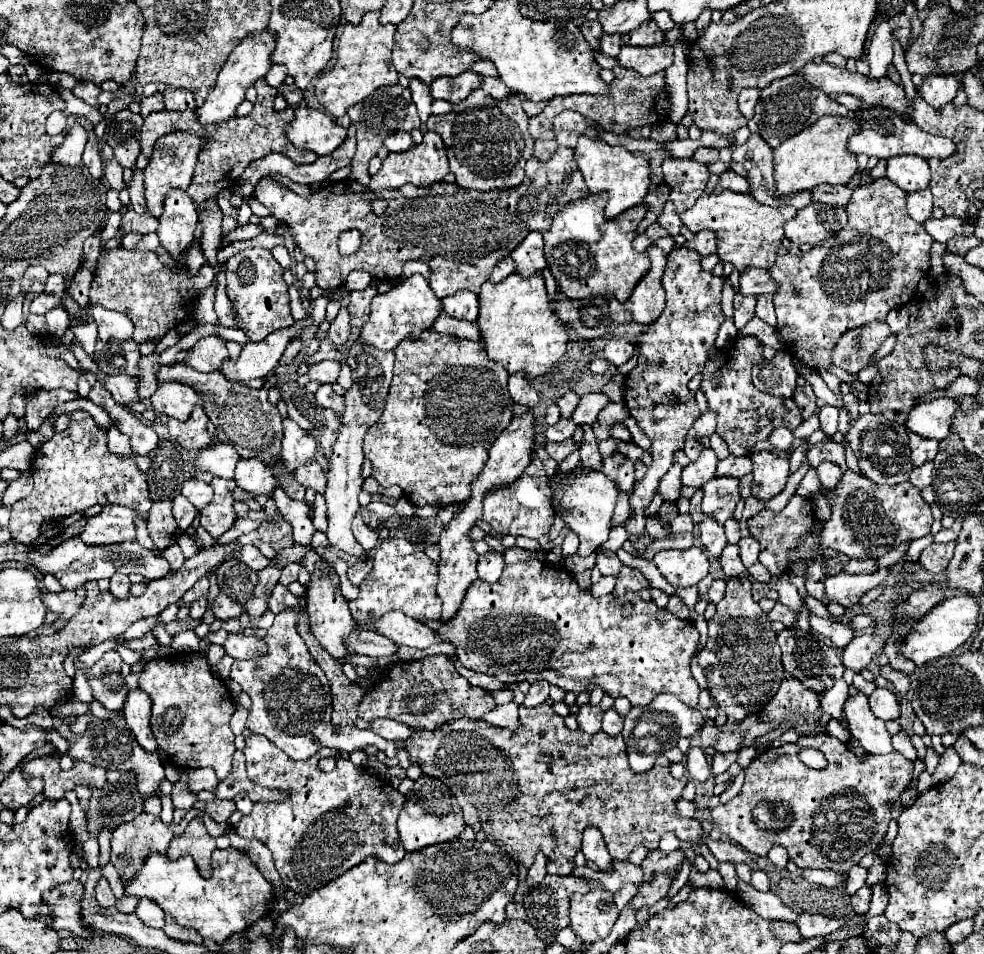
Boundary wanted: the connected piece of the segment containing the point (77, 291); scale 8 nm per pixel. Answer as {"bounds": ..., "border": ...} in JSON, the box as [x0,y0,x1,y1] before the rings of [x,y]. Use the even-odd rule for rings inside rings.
{"bounds":[72,267,92,307],"border":[[[80,267],[76,281],[72,281],[72,295],[76,301],[82,303],[82,307],[88,305],[88,291],[90,291],[90,283],[92,283],[92,273],[86,267]]]}

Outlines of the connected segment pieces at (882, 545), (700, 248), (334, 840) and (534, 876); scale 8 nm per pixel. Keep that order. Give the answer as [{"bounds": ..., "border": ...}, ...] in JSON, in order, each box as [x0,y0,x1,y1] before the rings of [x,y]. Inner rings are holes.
[{"bounds":[796,467,934,559],"border":[[[810,467],[796,493],[802,497],[816,497],[820,493],[828,499],[832,515],[822,529],[822,543],[842,551],[850,559],[878,559],[884,553],[896,549],[902,541],[912,541],[928,535],[934,521],[930,505],[920,497],[920,489],[916,489],[912,483],[878,485],[864,475],[854,473],[852,469],[842,471],[842,477],[834,489],[826,489],[820,483],[816,469]]]},{"bounds":[686,229,716,255],"border":[[[710,229],[698,231],[694,241],[686,241],[686,247],[698,251],[700,255],[710,255],[716,253],[716,233],[712,233]]]},{"bounds":[232,735,406,895],"border":[[[250,735],[246,739],[244,755],[248,779],[270,789],[284,789],[288,799],[255,803],[252,813],[242,817],[232,829],[240,837],[258,839],[268,845],[276,871],[286,887],[308,895],[366,857],[396,863],[406,855],[396,829],[396,819],[406,799],[398,789],[380,781],[380,777],[374,777],[366,767],[358,767],[350,759],[338,757],[338,751],[328,749],[320,749],[312,759],[294,761],[264,735]],[[330,755],[336,755],[336,767],[326,773],[318,767],[318,761]]]},{"bounds":[526,853,546,887],"border":[[[538,853],[534,865],[528,869],[528,875],[526,875],[526,883],[528,883],[528,887],[538,885],[538,883],[544,879],[544,875],[546,875],[546,857],[544,857],[542,853]]]}]

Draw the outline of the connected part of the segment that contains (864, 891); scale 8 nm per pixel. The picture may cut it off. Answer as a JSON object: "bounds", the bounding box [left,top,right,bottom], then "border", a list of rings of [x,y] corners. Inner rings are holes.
{"bounds":[850,885,872,913],"border":[[[868,885],[860,887],[852,897],[850,897],[850,903],[852,903],[852,909],[856,913],[866,913],[868,907],[870,907],[870,895],[872,895],[872,889]]]}

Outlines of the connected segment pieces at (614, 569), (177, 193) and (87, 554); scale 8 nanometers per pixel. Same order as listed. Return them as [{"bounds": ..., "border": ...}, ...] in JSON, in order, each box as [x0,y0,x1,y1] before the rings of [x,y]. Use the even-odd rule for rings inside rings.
[{"bounds":[596,547,622,577],"border":[[[602,547],[596,551],[596,569],[598,569],[602,575],[612,575],[612,577],[616,577],[616,575],[620,573],[620,567],[622,567],[622,563],[620,563],[620,559],[616,557],[614,551],[606,551],[606,549],[602,549]]]},{"bounds":[158,189,198,259],"border":[[[172,189],[166,195],[164,213],[158,225],[158,237],[162,247],[178,259],[184,249],[194,243],[194,229],[198,225],[196,205],[190,195],[182,189]]]},{"bounds":[30,539,170,589],"border":[[[68,539],[64,543],[60,543],[58,547],[54,547],[50,553],[42,555],[40,551],[32,551],[30,553],[32,565],[42,573],[52,573],[56,575],[56,579],[60,581],[60,585],[64,589],[76,589],[80,585],[84,585],[84,581],[98,581],[98,579],[110,579],[114,573],[140,573],[148,579],[160,579],[164,575],[170,573],[170,565],[166,559],[158,557],[156,553],[152,553],[150,549],[138,545],[136,541],[130,543],[118,543],[118,545],[108,545],[108,547],[90,547],[78,539]]]}]

